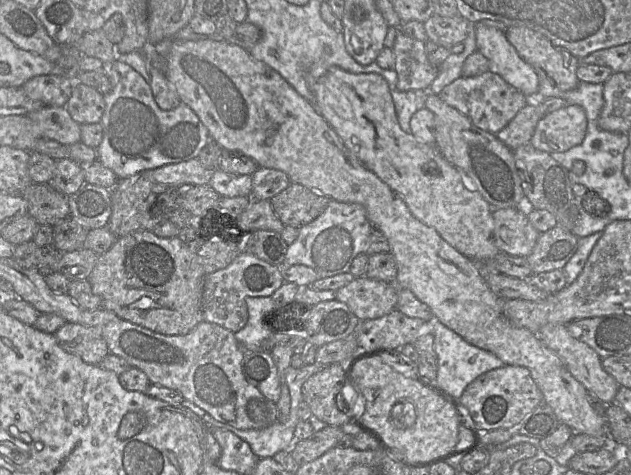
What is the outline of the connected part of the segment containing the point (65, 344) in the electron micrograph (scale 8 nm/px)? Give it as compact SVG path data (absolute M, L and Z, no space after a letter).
M66 322L55 333L58 345L85 363L99 365L109 354L100 328Z

